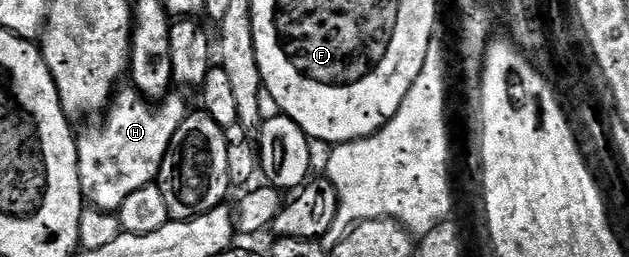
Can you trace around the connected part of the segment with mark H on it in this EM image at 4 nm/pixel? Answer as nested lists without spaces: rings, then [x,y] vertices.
[[[118,90],[100,120],[102,123],[77,135],[79,185],[86,204],[115,213],[135,189],[148,187],[156,180],[171,137],[175,137],[175,129],[183,125],[187,114],[185,99],[177,94],[181,93],[170,93],[154,105],[135,90]]]

